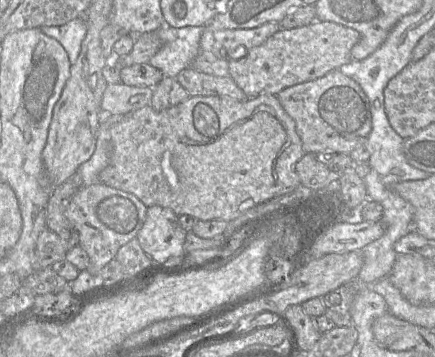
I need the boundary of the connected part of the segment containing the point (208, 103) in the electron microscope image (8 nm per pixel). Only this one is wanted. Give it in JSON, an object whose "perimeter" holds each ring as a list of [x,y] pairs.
{"perimeter":[[[264,93],[246,100],[219,96],[190,96],[187,100],[168,109],[157,111],[150,105],[112,120],[110,126],[111,155],[109,164],[99,173],[98,181],[110,187],[135,195],[147,207],[161,206],[177,215],[190,215],[197,220],[224,220],[230,222],[248,209],[275,197],[304,191],[295,164],[305,154],[303,143],[297,133],[296,122],[284,110],[276,95]]]}

